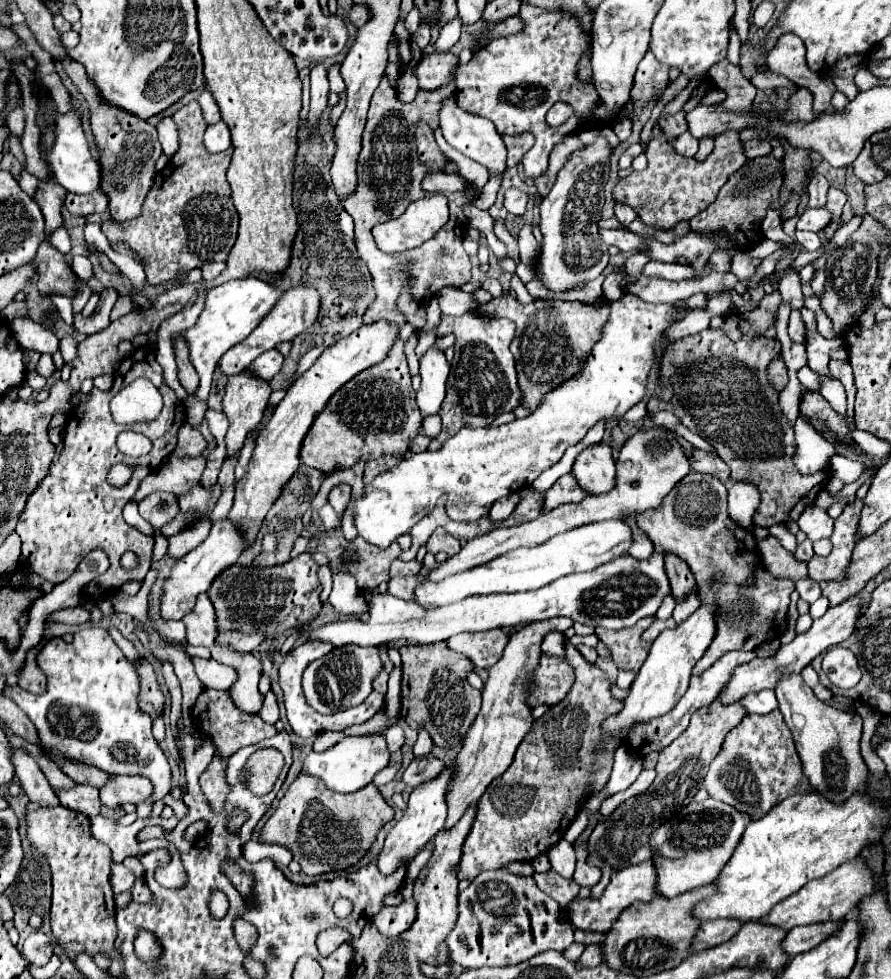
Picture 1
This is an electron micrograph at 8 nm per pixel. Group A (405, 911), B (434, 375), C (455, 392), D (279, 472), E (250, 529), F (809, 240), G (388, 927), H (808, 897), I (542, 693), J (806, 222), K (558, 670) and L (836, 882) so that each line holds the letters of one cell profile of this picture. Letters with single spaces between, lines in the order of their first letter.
A G
B
C
D E
F
H L
I K
J

